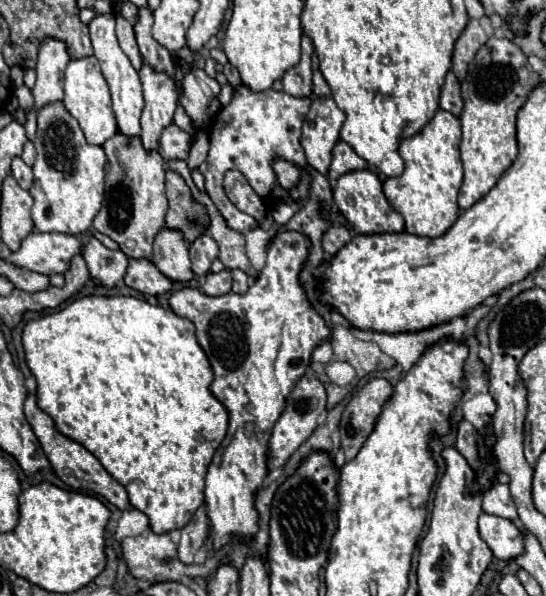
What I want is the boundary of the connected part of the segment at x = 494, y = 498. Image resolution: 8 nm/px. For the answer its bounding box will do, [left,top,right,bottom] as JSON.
[482,483,518,523]

